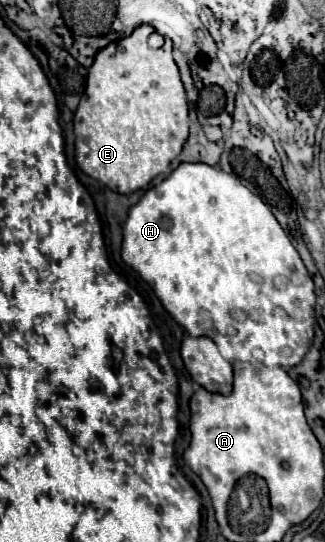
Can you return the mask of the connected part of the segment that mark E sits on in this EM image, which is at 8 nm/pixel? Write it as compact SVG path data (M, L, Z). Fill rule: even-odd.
M142 24L138 26L130 36L118 40L118 42L112 42L108 44L106 48L102 48L96 58L94 58L94 64L90 66L90 72L88 72L88 82L86 82L86 92L80 100L80 106L74 114L74 134L76 134L76 162L78 166L92 178L100 180L102 184L106 184L110 190L114 192L120 192L120 194L130 194L134 190L140 190L140 188L146 188L156 176L160 174L166 174L170 170L170 162L180 154L186 138L188 138L188 100L186 100L186 92L184 92L184 86L182 86L182 80L180 80L180 72L178 72L178 66L172 58L172 40L170 38L164 38L164 44L160 48L152 48L148 44L148 38L150 34L154 34L156 30L148 24Z

